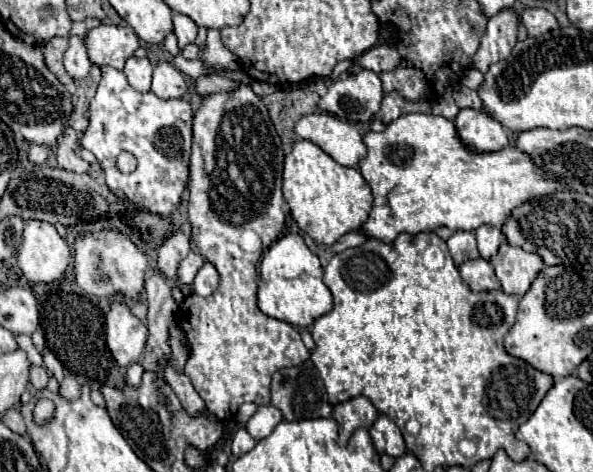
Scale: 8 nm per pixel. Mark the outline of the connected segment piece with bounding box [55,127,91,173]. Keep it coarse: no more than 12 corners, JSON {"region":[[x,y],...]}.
{"region":[[67,127],[55,157],[73,173],[89,173],[91,165],[75,155],[77,133]]}

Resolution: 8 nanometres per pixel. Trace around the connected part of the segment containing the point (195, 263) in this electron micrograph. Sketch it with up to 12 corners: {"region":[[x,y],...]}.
{"region":[[190,252],[179,265],[179,281],[191,283],[201,263],[201,255]]}

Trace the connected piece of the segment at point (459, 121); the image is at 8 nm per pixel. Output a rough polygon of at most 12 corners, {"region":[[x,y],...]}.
{"region":[[461,109],[455,127],[475,151],[509,145],[505,127],[485,111]]}

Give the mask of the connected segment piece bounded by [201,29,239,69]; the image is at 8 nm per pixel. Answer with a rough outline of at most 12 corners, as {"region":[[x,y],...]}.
{"region":[[217,29],[207,31],[201,59],[211,67],[239,69]]}

